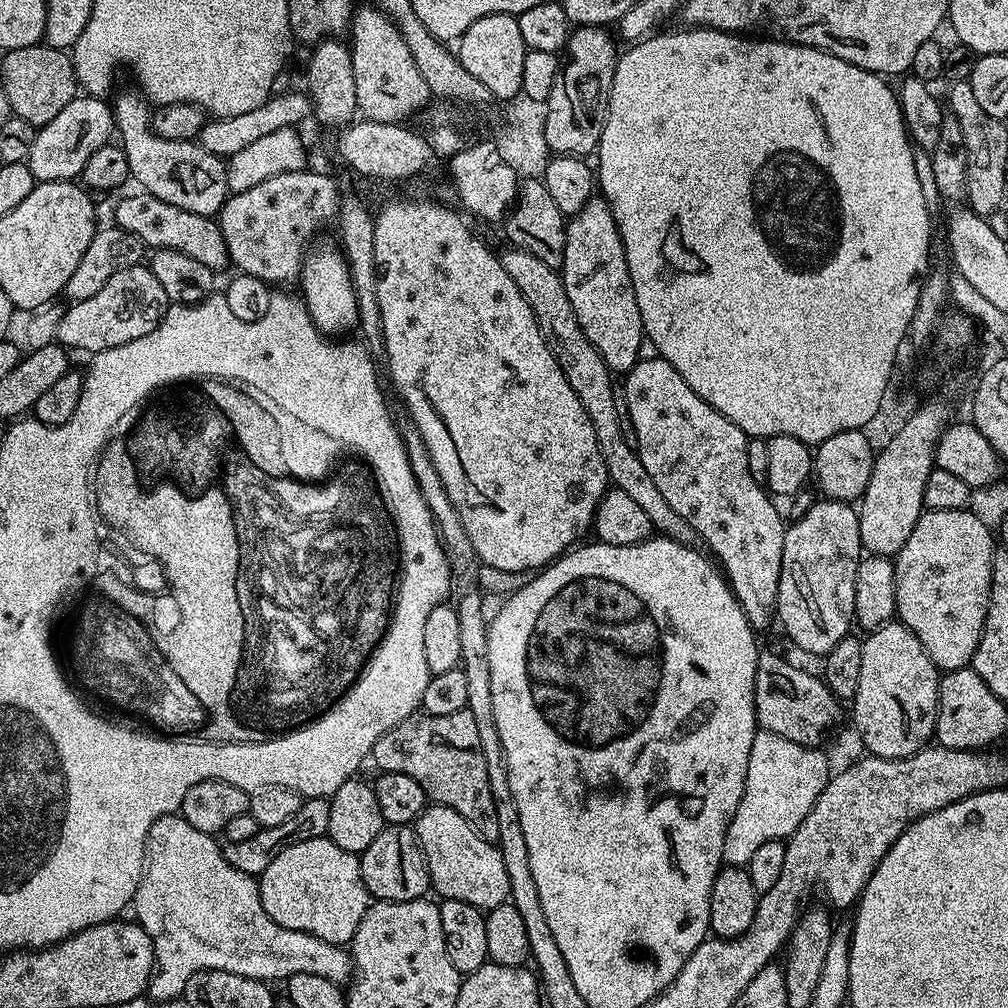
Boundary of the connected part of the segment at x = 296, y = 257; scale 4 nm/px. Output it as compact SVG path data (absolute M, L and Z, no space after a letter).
M308 171L280 173L276 177L259 182L245 192L229 195L224 201L218 213L218 223L222 238L226 238L226 250L231 267L236 267L237 273L245 272L254 278L262 278L269 286L292 286L299 281L305 255L313 243L312 235L323 224L328 224L331 220L333 223L339 217L342 207L339 186L324 172Z

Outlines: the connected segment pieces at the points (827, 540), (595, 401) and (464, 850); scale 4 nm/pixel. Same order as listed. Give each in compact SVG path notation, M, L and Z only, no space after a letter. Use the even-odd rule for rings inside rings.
M827 498L817 499L810 506L810 510L806 510L806 514L795 517L784 530L784 541L782 542L782 574L778 578L778 598L776 599L775 619L778 624L784 627L784 632L801 648L804 652L816 658L822 658L830 650L834 650L834 646L838 646L838 642L842 642L842 638L849 635L850 629L854 624L854 578L858 578L858 566L862 559L862 549L860 546L860 514L859 511L851 503L842 500L832 500Z
M505 247L505 252L499 253L502 266L510 278L514 278L514 286L522 290L522 298L530 306L538 326L547 340L550 350L556 356L560 369L566 374L566 382L578 394L586 414L590 418L590 426L594 426L594 438L598 438L598 450L602 454L602 462L606 462L606 470L611 487L623 490L636 503L646 518L650 518L653 529L663 537L689 546L697 543L695 530L662 498L654 478L642 466L640 455L636 452L633 441L622 434L622 422L618 422L618 392L612 389L614 373L602 362L602 354L594 350L590 338L582 334L582 326L578 326L578 318L574 318L574 306L570 306L570 298L566 298L566 286L563 275L557 269L546 266L539 258L534 258L521 248Z
M429 803L423 814L416 820L414 831L424 851L428 879L434 892L436 888L437 897L466 902L481 910L496 908L509 899L510 878L506 878L506 865L502 862L499 847L483 840L474 830L474 826L470 826L470 822L466 822L466 818L462 818L462 814L458 814L458 810L454 810L450 806Z

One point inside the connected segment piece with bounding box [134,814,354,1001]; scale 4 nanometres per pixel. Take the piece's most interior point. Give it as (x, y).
(201, 914)

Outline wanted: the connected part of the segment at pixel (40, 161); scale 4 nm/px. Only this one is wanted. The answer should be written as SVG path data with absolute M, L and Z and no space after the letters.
M77 94L57 116L37 131L34 146L30 146L28 169L38 181L75 181L86 166L90 154L109 143L114 136L114 117L107 99L87 94Z

